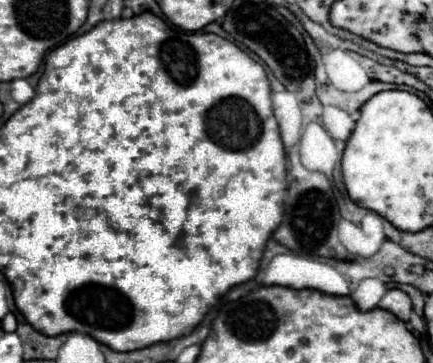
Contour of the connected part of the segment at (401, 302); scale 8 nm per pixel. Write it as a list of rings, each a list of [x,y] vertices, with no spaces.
[[[393,288],[393,290],[387,290],[387,294],[381,298],[379,302],[379,308],[385,308],[389,312],[393,312],[397,318],[401,318],[403,322],[409,322],[411,318],[411,312],[413,312],[413,304],[411,304],[411,298],[399,290],[399,288]]]

